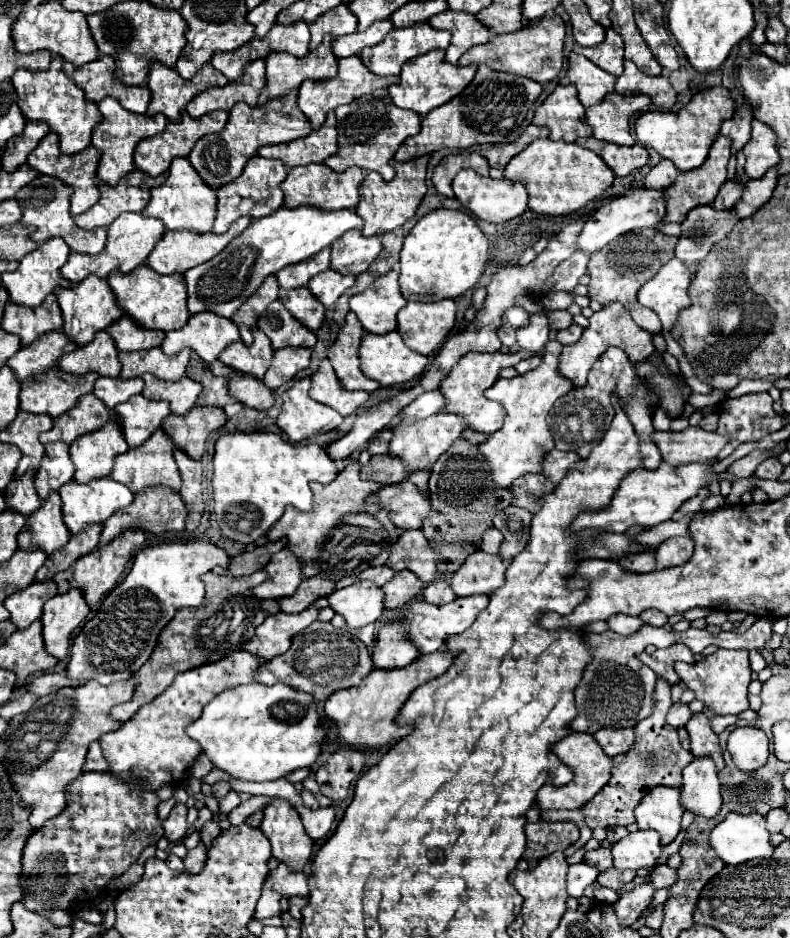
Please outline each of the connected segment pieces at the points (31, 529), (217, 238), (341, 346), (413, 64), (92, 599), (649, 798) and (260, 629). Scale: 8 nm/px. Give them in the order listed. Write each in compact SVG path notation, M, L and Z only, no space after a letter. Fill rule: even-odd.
M58 491L50 493L42 505L28 517L24 529L18 535L20 549L44 549L48 555L56 549L62 549L70 533L66 533L66 525L62 525L62 505Z
M240 217L238 221L234 221L234 225L230 225L230 229L222 235L216 233L194 233L194 231L166 231L162 241L154 247L154 251L150 253L146 265L152 267L156 273L160 275L172 275L172 273L184 273L200 263L206 263L208 259L212 259L214 255L218 255L234 237L238 237L254 219L250 217Z
M348 311L344 325L338 331L338 337L334 345L328 349L328 359L340 379L340 383L348 391L362 389L366 393L372 393L380 387L380 383L364 377L360 373L360 361L358 361L358 347L362 341L364 329L356 317L354 311Z
M434 49L434 51L428 51L428 53L420 55L420 57L410 59L408 63L404 63L402 73L400 73L400 83L390 85L392 101L402 109L412 109L412 111L416 111L420 115L426 115L434 107L440 107L440 105L448 103L450 99L454 99L456 95L460 95L464 91L464 87L470 83L476 65L472 65L472 67L450 65L444 59L444 55L446 53L442 49Z
M128 529L126 533L122 533L122 537L116 537L110 545L104 545L102 549L94 549L94 553L86 553L86 557L80 557L70 569L66 569L66 573L56 573L54 581L58 585L58 593L66 593L72 587L78 587L88 605L96 605L100 603L100 599L112 591L114 585L118 585L128 561L132 559L132 551L136 551L136 547L142 547L146 541L146 533L142 533L142 529Z
M674 787L652 789L634 809L638 829L654 829L660 835L662 845L672 843L680 833L682 813L680 789Z
M308 607L302 613L286 615L286 613L276 613L264 619L262 625L256 627L254 637L244 643L244 651L264 657L264 661L270 661L276 655L282 655L290 649L292 637L304 631L310 623L314 623L318 617L318 609Z

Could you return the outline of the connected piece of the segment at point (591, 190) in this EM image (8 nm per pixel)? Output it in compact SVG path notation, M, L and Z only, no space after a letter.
M538 139L522 153L514 155L504 167L504 179L524 183L530 195L530 209L540 215L568 215L584 207L594 197L602 195L614 181L612 169L594 151L576 143Z

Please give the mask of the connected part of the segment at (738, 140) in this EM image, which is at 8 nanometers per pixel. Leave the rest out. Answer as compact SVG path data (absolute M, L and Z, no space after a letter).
M742 105L736 109L732 119L722 123L720 133L732 139L732 155L736 155L746 145L746 141L750 139L750 121L752 119L754 119L754 115L748 109L748 105Z

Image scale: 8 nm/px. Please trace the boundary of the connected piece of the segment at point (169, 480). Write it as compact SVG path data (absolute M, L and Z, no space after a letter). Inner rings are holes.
M158 429L158 433L154 433L154 437L150 437L150 441L146 441L146 445L142 445L142 449L128 449L126 453L122 453L118 459L114 459L114 469L110 473L110 477L118 483L128 485L134 493L152 487L152 485L170 485L172 489L180 489L180 473L178 473L178 465L172 457L174 451L174 441L170 441L170 437L166 437L166 433L162 433Z

